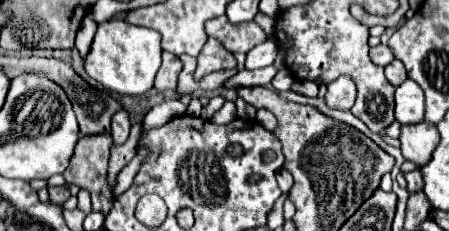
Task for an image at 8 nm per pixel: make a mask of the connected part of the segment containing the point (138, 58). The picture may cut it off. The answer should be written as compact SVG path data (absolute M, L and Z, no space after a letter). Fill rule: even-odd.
M112 18L108 22L98 24L86 58L86 72L88 76L118 94L136 96L148 92L154 86L154 76L160 68L160 54L160 34L156 30L134 26L120 18Z

